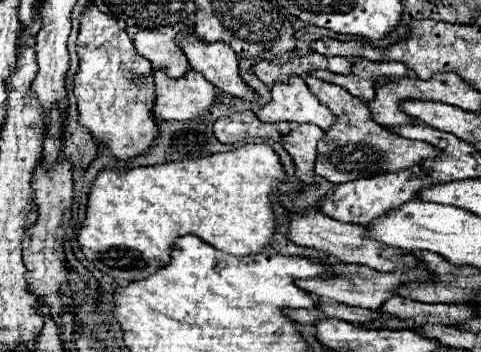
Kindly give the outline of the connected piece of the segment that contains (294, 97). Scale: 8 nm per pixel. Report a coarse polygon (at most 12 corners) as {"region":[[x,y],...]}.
{"region":[[302,78],[274,82],[262,122],[310,122],[336,120]]}

